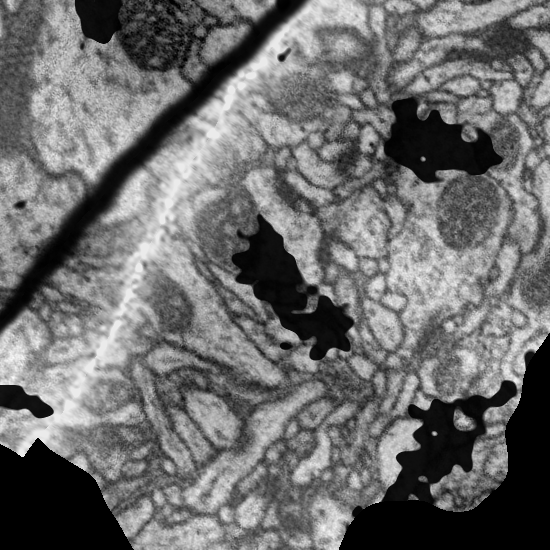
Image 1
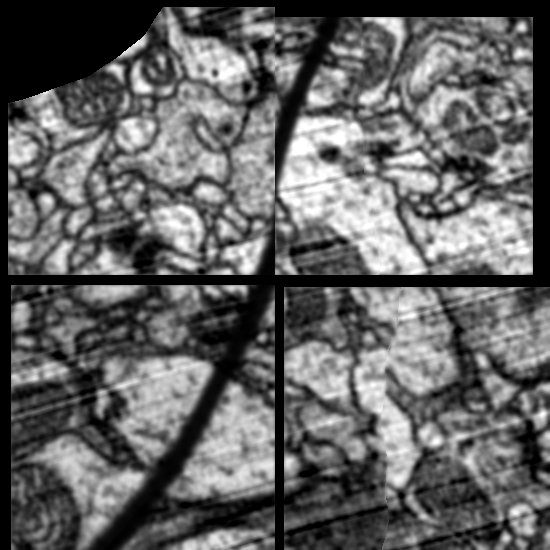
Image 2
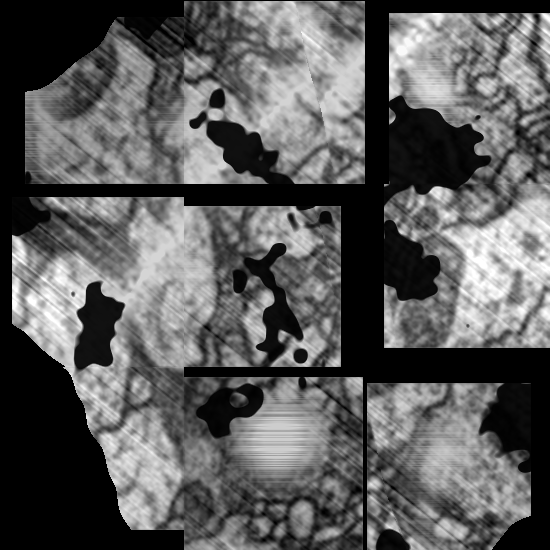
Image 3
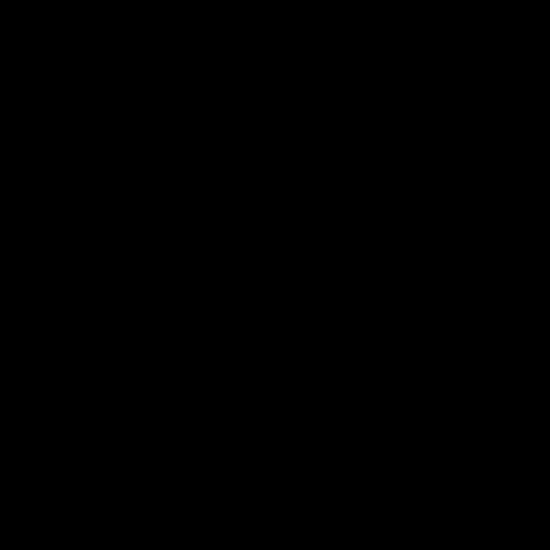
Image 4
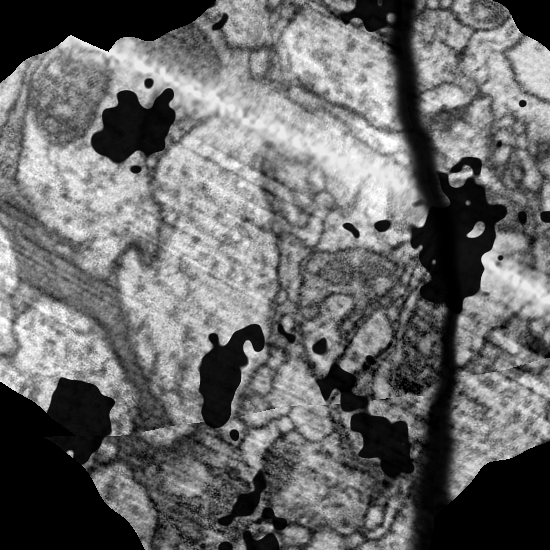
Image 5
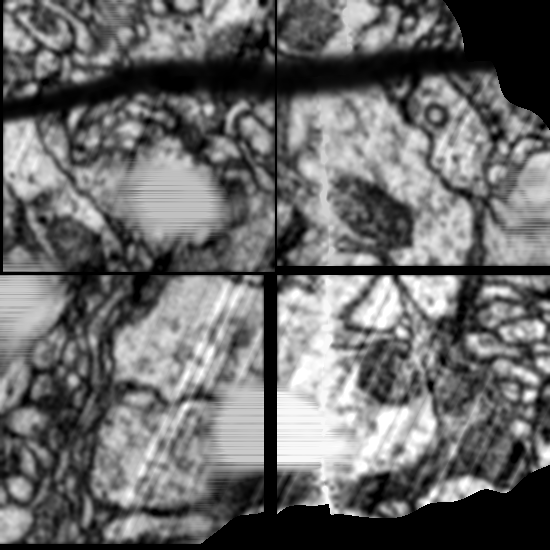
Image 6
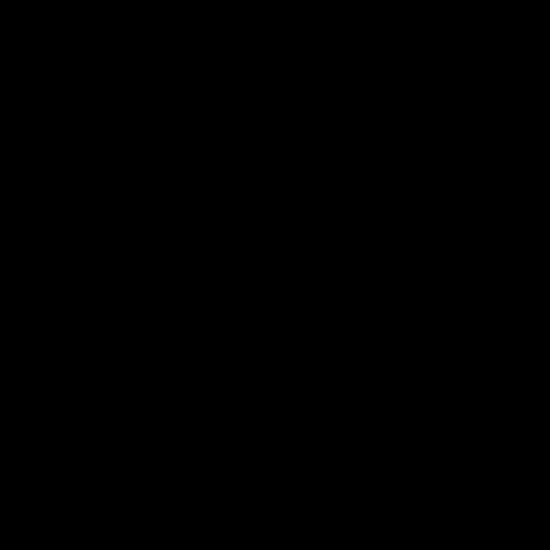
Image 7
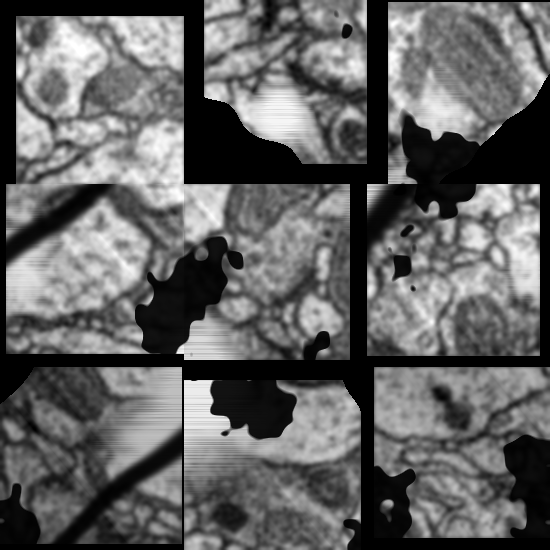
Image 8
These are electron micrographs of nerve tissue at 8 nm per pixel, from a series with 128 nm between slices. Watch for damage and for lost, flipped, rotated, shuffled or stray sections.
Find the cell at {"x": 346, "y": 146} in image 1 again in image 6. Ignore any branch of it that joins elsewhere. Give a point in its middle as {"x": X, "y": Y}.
{"x": 235, "y": 109}

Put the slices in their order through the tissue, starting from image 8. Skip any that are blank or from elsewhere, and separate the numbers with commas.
8, 2, 3, 5, 6, 1

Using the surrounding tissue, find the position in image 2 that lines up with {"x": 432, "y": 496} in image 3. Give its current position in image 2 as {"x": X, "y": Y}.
{"x": 545, "y": 372}

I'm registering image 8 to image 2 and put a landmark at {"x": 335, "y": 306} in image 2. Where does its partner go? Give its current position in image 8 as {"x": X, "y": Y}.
{"x": 142, "y": 96}

